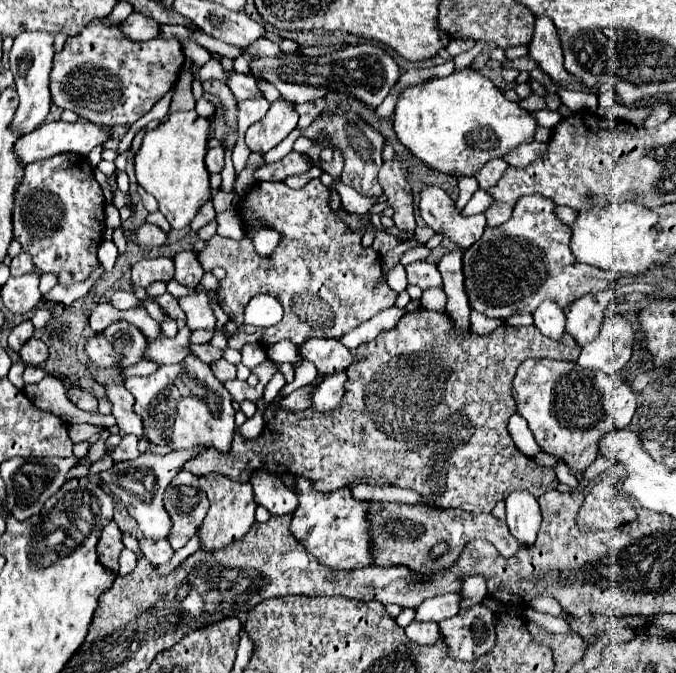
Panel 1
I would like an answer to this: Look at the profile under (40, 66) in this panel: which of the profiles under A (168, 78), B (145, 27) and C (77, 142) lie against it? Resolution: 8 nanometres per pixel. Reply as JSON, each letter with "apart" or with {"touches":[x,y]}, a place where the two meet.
{"A":{"touches":[48,80]},"B":"apart","C":{"touches":[33,129]}}

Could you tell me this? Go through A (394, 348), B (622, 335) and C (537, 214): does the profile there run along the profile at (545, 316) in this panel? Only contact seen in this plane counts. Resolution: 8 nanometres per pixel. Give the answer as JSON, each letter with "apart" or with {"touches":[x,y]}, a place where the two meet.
{"A":{"touches":[548,336]},"B":"apart","C":{"touches":[551,300]}}

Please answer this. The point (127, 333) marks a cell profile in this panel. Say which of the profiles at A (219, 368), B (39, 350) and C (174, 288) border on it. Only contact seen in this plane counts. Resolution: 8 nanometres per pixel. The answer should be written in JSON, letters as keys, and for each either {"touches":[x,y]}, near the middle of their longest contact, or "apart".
{"A":"apart","B":"apart","C":"apart"}

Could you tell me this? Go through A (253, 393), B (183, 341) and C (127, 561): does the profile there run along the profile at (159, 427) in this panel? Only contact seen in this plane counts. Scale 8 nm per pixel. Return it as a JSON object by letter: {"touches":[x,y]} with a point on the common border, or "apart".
{"A":{"touches":[227,390]},"B":{"touches":[176,362]},"C":"apart"}

